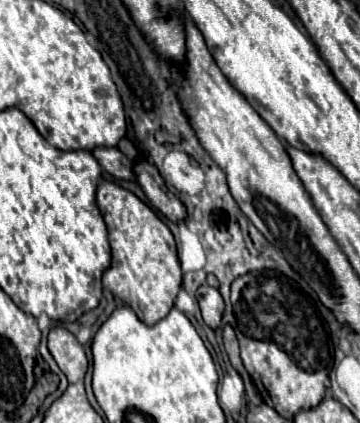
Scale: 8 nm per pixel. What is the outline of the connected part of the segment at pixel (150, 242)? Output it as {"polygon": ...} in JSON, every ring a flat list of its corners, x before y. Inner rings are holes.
{"polygon":[[102,181,98,185,96,203,106,221,112,247,112,265,104,273,102,283,108,291,122,299,138,315,138,319,146,325,154,325,170,313,182,287,182,269,176,255,174,235,146,203,112,181]]}

